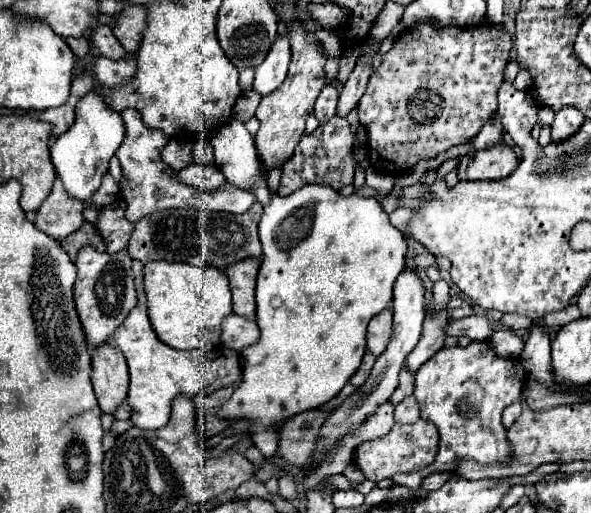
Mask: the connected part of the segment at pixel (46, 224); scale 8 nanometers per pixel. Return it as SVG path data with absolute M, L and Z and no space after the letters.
M57 178L51 194L37 210L35 226L53 236L55 240L63 240L83 224L83 214L81 214L83 208L85 208L83 202L77 202L75 198L69 198L65 194L65 188Z

